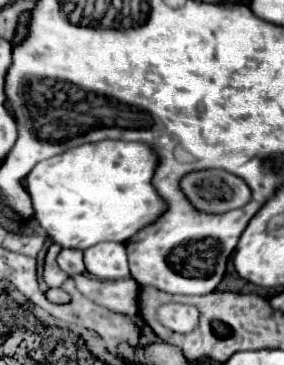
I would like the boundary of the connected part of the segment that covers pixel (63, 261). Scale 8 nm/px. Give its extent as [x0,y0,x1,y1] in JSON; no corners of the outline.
[58,250,86,274]

